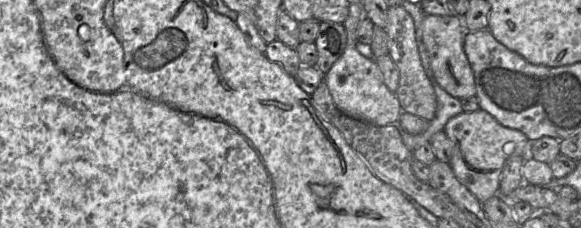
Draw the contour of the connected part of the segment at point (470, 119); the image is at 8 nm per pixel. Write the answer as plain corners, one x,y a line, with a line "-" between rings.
481,108
454,116
447,122
444,131
453,146
450,166
455,176
481,204
498,195
502,169
509,158
531,158
530,139
519,130
503,126

